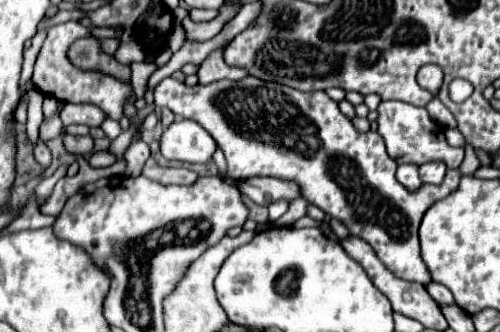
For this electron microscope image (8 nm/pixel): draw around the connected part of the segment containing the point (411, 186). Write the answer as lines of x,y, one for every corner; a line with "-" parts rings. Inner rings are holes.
400,165
398,171
396,171
396,179
398,179
408,191
416,191
416,187
422,185
419,168
416,165

